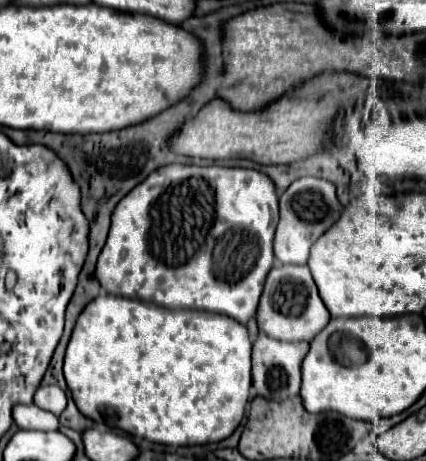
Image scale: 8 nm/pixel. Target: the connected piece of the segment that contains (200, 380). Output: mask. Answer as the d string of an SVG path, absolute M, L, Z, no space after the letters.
M109 293L97 295L79 315L73 335L67 345L65 353L65 363L63 363L63 375L67 381L67 387L71 391L71 397L79 411L93 419L95 423L105 423L109 427L117 427L133 437L149 439L153 443L163 443L163 445L207 445L207 443L219 443L227 439L241 423L245 405L249 401L249 389L251 389L251 341L247 327L241 325L239 321L219 315L219 313L207 313L207 311L191 311L191 309L163 309L151 303L143 303L139 299L127 299L127 297L115 297Z

